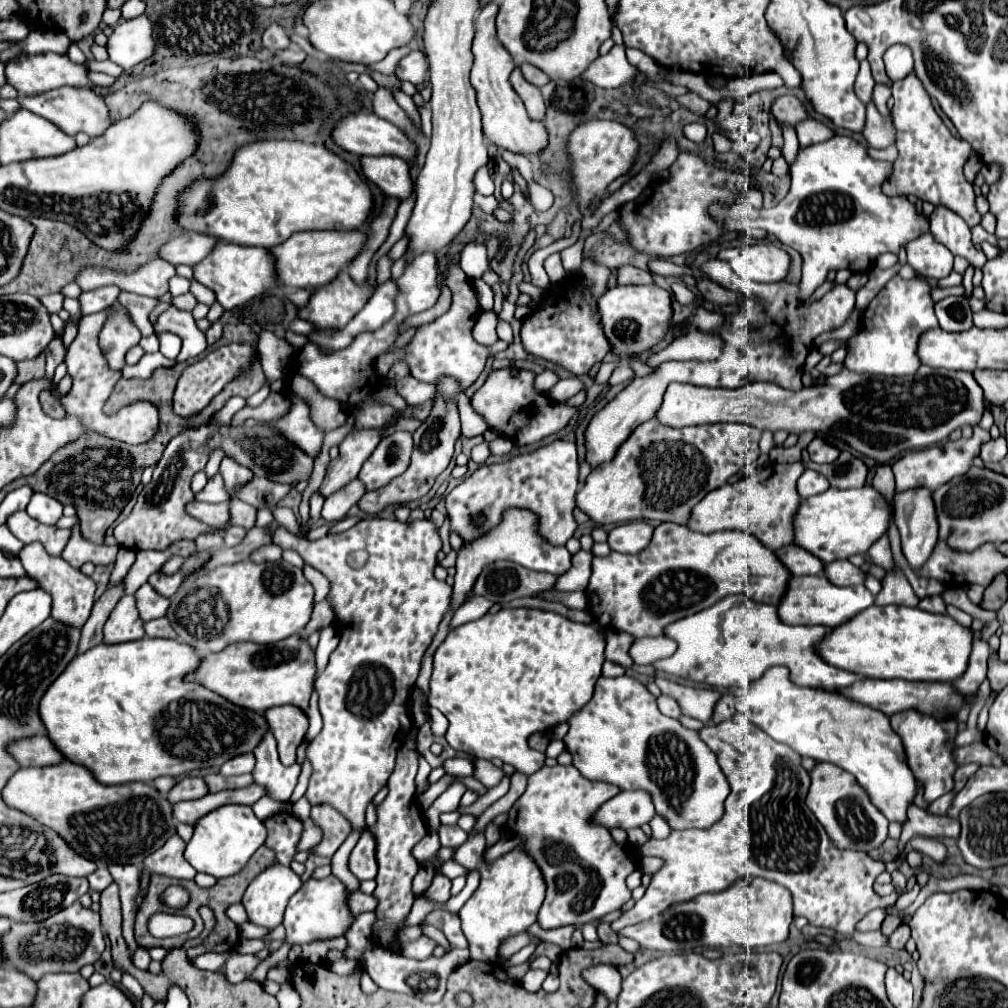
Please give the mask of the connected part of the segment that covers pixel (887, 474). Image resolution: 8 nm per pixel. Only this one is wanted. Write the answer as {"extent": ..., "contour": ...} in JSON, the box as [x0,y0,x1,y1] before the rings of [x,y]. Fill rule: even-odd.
{"extent":[872,465,895,508],"contour":[[[880,465],[876,468],[872,485],[889,501],[891,508],[894,507],[893,496],[895,492],[895,480],[890,465]]]}

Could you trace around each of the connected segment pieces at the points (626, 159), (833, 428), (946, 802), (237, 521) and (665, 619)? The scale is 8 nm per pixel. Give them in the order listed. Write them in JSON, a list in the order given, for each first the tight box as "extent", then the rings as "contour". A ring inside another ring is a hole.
[{"extent":[569,119,639,215],"contour":[[[601,119],[587,121],[571,133],[569,153],[571,153],[571,159],[573,159],[573,183],[577,187],[577,197],[575,199],[577,199],[581,211],[585,215],[589,215],[587,205],[597,195],[601,195],[605,199],[607,197],[607,193],[605,193],[607,185],[611,181],[615,181],[617,177],[625,175],[631,169],[637,147],[639,145],[637,145],[631,129],[627,129],[625,125],[615,123],[615,121],[601,121]]]},{"extent":[655,365,985,463],"contour":[[[921,365],[915,375],[909,377],[883,377],[871,373],[851,373],[851,369],[843,367],[841,373],[827,377],[821,385],[803,387],[801,391],[785,391],[773,383],[761,381],[751,383],[741,389],[709,389],[697,387],[689,383],[671,383],[663,395],[663,403],[655,413],[655,419],[667,427],[693,427],[705,423],[745,423],[757,429],[779,431],[785,429],[789,433],[803,433],[807,429],[831,433],[837,439],[843,439],[851,445],[851,449],[873,457],[877,463],[891,463],[891,459],[899,457],[909,449],[925,449],[935,443],[941,443],[949,437],[949,433],[963,425],[975,425],[985,409],[983,389],[975,381],[973,373],[967,371],[951,371],[951,369],[933,369]]]},{"extent":[927,793,955,815],"contour":[[[947,793],[947,795],[939,797],[937,801],[933,801],[933,803],[927,807],[927,811],[933,813],[933,815],[945,815],[947,809],[949,809],[949,805],[951,805],[951,801],[953,801],[953,797],[955,797],[955,793]]]},{"extent":[229,499,257,529],"contour":[[[233,499],[229,503],[229,509],[231,509],[231,525],[241,525],[245,529],[251,529],[253,523],[255,523],[255,513],[257,509],[243,503],[241,499]]]},{"extent":[585,523,791,637],"contour":[[[661,523],[643,553],[623,555],[613,551],[607,557],[593,557],[593,575],[585,593],[589,597],[589,613],[605,629],[621,629],[631,633],[633,637],[655,637],[663,635],[663,629],[669,623],[699,613],[719,603],[727,595],[743,593],[751,601],[779,605],[783,593],[787,591],[787,579],[791,579],[791,573],[787,573],[787,569],[779,565],[779,557],[775,557],[775,551],[765,547],[745,531],[715,531],[703,535],[683,525]]]}]

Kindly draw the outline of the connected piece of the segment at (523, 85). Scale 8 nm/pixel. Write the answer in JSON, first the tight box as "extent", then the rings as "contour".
{"extent":[511,69,545,123],"contour":[[[519,69],[513,71],[513,75],[511,75],[511,85],[513,85],[513,89],[517,91],[517,95],[523,99],[529,117],[543,123],[543,121],[545,121],[545,103],[543,103],[541,91],[539,91],[535,85],[527,83],[527,81],[523,79],[523,75],[521,75]]]}

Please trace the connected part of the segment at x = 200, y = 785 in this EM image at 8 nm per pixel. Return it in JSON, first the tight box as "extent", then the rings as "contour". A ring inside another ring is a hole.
{"extent":[167,777,209,803],"contour":[[[185,777],[171,789],[167,799],[171,803],[177,803],[177,801],[199,799],[199,797],[203,797],[207,793],[209,793],[209,789],[207,789],[207,783],[203,781],[203,777]]]}

